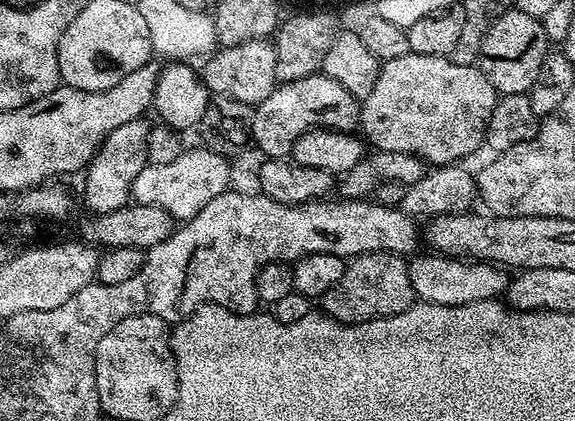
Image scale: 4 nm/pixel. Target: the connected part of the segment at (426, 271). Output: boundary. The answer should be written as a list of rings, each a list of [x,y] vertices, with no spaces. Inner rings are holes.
[[[427,254],[413,256],[409,260],[408,270],[413,292],[429,304],[458,306],[495,300],[503,296],[508,288],[509,275],[507,276],[507,272],[493,262],[449,257],[447,254]]]

